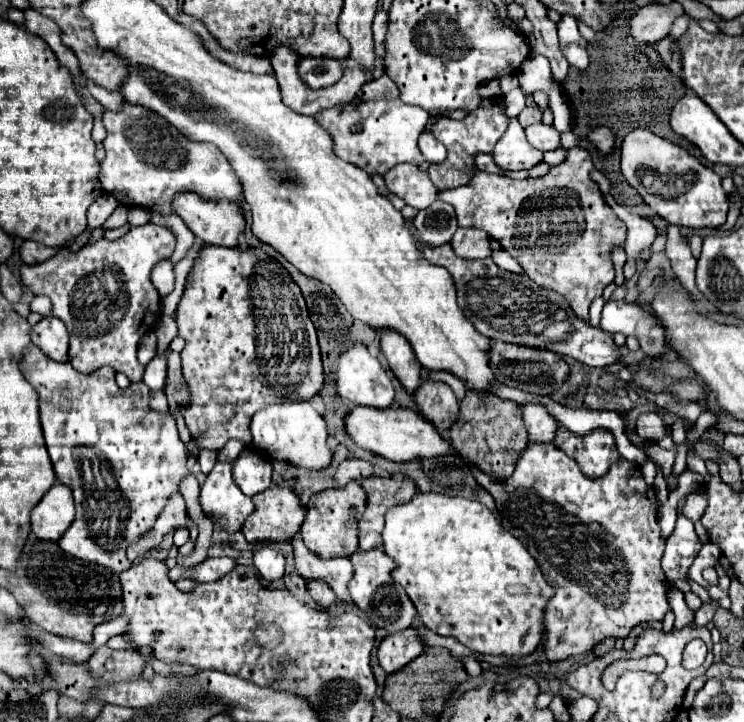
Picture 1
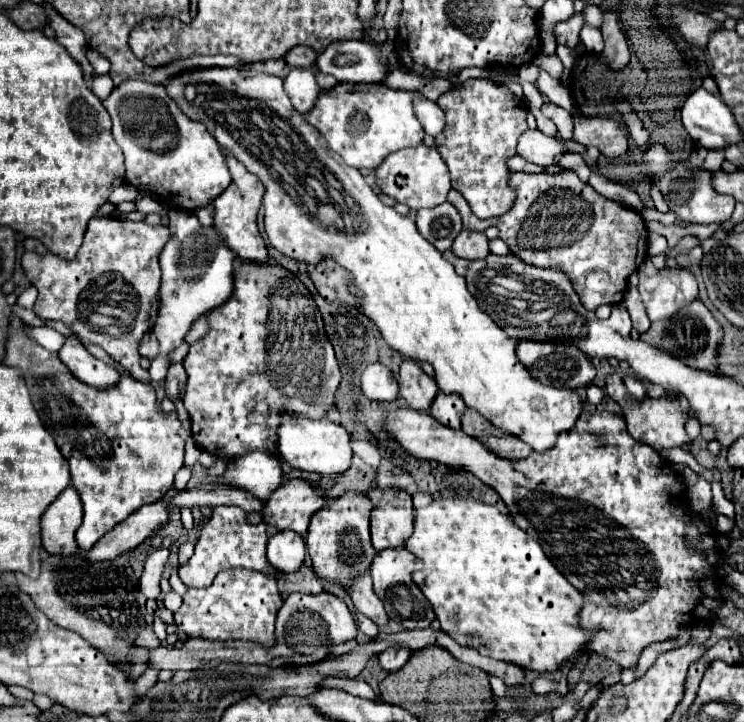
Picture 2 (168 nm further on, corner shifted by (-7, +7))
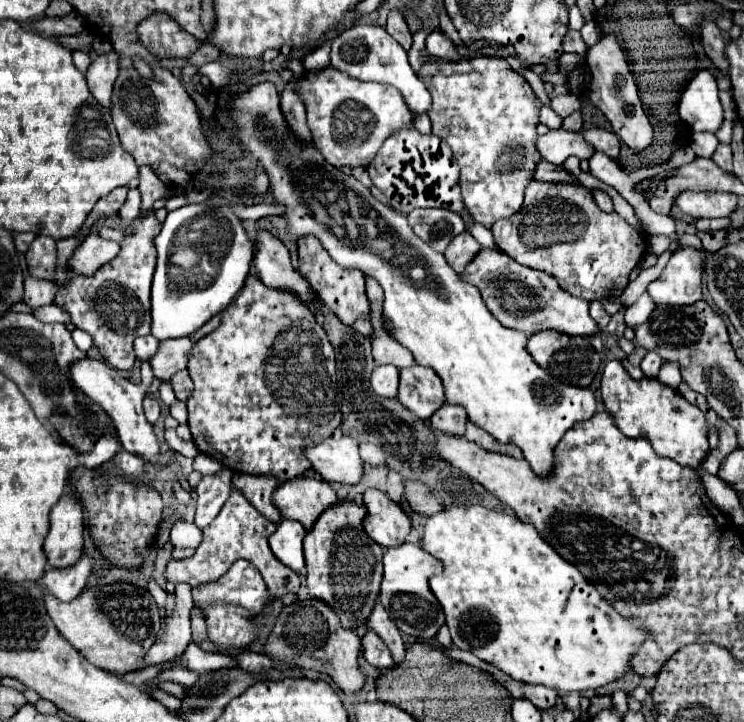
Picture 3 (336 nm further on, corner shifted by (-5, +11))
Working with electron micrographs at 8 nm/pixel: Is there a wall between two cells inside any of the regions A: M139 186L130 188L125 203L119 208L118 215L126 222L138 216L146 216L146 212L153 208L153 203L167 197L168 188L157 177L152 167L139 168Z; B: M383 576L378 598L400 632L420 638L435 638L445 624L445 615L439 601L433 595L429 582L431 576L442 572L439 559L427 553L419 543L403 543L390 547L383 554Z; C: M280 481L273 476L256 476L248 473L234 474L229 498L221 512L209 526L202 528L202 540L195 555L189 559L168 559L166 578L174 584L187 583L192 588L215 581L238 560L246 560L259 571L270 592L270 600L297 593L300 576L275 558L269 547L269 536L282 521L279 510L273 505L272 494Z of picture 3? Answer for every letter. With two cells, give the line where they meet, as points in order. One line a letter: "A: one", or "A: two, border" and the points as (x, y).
A: two, border (136, 187), (141, 197), (140, 215)
B: one
C: two, border (231, 490), (235, 489), (240, 492), (258, 512), (276, 524)

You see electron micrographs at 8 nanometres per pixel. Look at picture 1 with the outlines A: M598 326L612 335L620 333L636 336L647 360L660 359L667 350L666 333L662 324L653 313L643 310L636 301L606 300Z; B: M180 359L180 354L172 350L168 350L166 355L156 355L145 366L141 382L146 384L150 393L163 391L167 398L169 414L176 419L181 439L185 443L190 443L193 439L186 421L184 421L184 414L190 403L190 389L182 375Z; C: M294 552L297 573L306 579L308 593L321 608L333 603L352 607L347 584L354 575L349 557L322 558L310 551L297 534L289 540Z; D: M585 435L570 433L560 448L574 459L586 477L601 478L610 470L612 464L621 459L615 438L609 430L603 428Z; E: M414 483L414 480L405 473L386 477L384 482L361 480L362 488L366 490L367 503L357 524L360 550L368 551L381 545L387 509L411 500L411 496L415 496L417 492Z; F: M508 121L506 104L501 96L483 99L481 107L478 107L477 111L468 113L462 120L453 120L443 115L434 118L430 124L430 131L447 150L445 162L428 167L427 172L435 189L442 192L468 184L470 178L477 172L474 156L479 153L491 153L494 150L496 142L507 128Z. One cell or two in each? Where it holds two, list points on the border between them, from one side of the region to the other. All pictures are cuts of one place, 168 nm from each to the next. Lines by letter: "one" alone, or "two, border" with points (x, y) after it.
A: one
B: two, border (166, 354), (166, 377), (163, 391)
C: two, border (306, 579), (323, 579), (329, 585), (338, 602)
D: one
E: one
F: one

